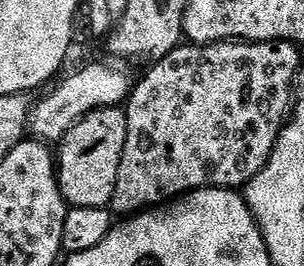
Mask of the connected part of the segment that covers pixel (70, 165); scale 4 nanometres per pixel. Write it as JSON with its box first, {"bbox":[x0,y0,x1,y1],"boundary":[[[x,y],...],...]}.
{"bbox":[57,108,127,208],"boundary":[[[122,108],[94,109],[57,142],[59,190],[70,208],[110,206],[113,191],[117,191],[117,167],[121,167],[126,134],[127,114]]]}

